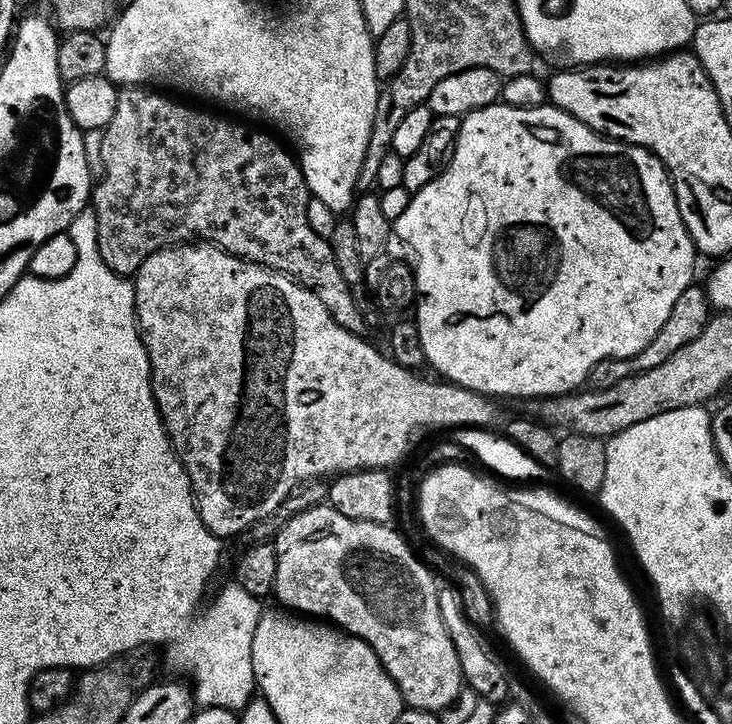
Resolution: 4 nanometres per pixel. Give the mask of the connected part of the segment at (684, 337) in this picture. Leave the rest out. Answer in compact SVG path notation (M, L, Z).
M693 282L686 290L682 290L682 295L674 301L674 307L670 309L670 318L666 318L666 322L662 322L662 330L658 330L658 334L654 334L652 341L642 350L638 350L638 354L626 358L611 356L595 364L588 375L587 387L591 390L607 390L610 386L622 382L622 378L642 374L642 370L650 370L654 366L666 362L666 358L670 358L670 354L675 354L681 346L686 346L686 342L694 342L694 338L698 338L702 334L702 330L706 330L714 312L712 303L708 300L707 291L701 285L699 288L698 284Z

